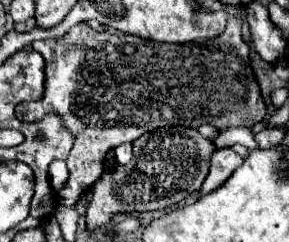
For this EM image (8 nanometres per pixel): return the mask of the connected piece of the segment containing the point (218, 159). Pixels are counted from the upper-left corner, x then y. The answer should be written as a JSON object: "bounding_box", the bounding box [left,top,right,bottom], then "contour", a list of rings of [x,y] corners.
{"bounding_box":[200,149,244,193],"contour":[[[218,149],[213,153],[210,159],[210,173],[206,181],[202,183],[200,193],[212,193],[220,185],[226,183],[226,179],[236,171],[236,167],[243,163],[244,159],[240,157],[233,149]]]}

